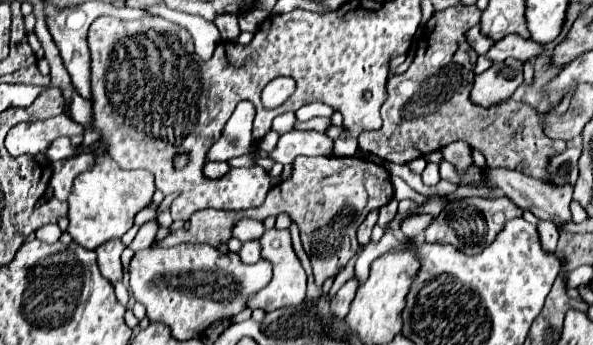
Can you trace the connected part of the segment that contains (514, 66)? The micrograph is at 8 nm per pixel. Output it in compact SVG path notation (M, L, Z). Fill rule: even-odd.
M507 58L503 62L493 62L489 70L475 76L475 84L471 90L471 102L481 108L495 106L497 102L505 102L511 94L523 84L523 62L515 58Z

